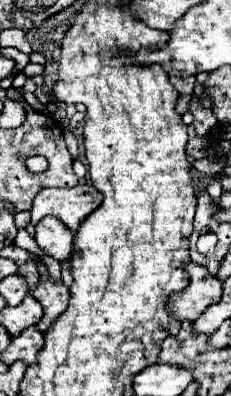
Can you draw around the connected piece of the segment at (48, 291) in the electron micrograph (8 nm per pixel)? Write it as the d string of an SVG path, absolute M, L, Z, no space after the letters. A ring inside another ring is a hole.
M40 279L36 289L32 291L32 295L38 299L38 303L44 307L44 317L40 319L40 323L36 325L42 333L46 333L50 329L50 321L54 321L58 317L58 313L62 313L68 305L68 287L60 281L54 279Z

